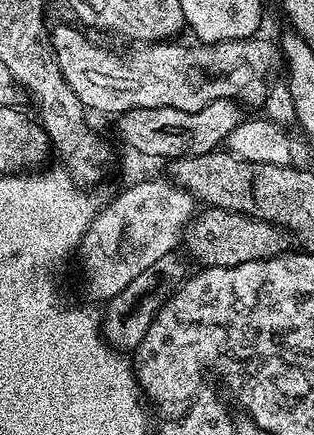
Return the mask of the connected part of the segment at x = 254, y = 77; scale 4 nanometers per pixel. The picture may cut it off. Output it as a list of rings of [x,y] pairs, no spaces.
[[[78,25],[50,27],[51,46],[57,56],[60,72],[69,84],[76,98],[88,111],[100,110],[103,114],[120,116],[131,109],[175,108],[182,112],[195,113],[210,105],[215,100],[230,98],[242,100],[247,104],[259,104],[267,97],[269,85],[267,73],[277,58],[277,50],[267,42],[248,40],[245,42],[217,42],[214,44],[194,44],[178,46],[178,41],[152,42],[142,48],[135,48],[132,54],[114,54],[103,46],[98,46],[91,38],[82,34]]]

